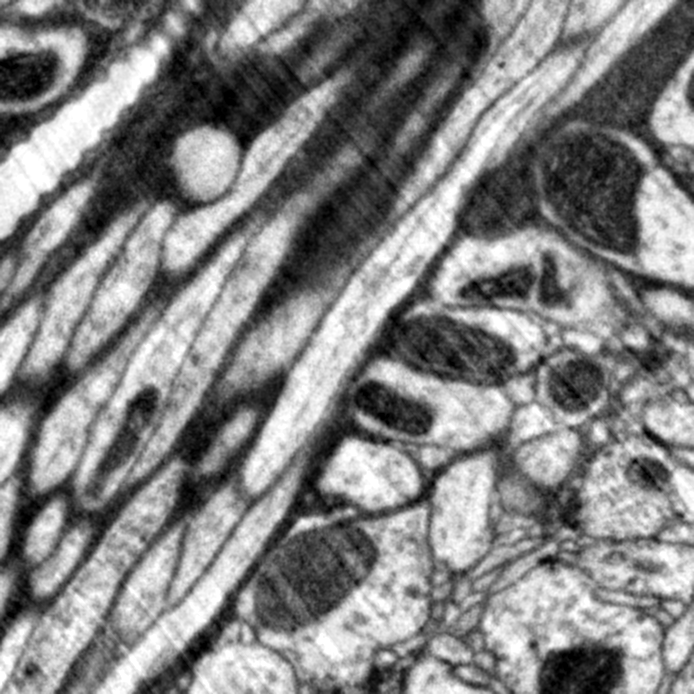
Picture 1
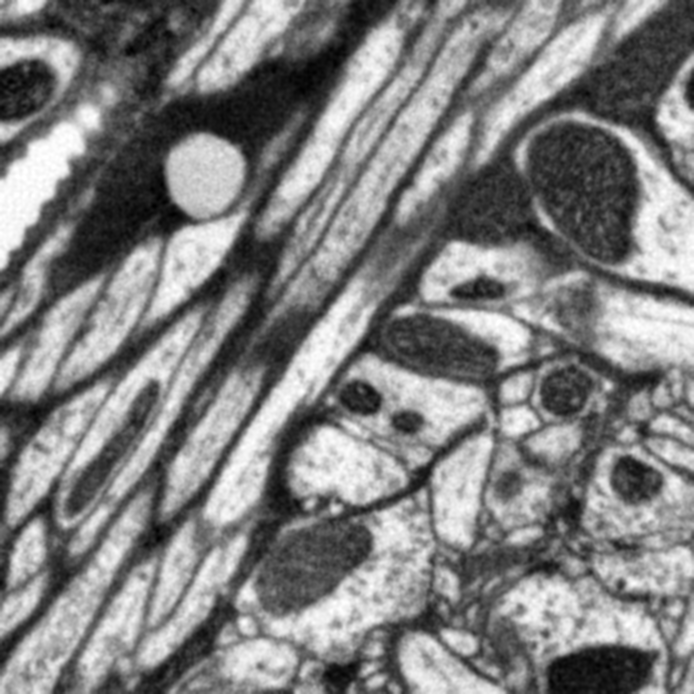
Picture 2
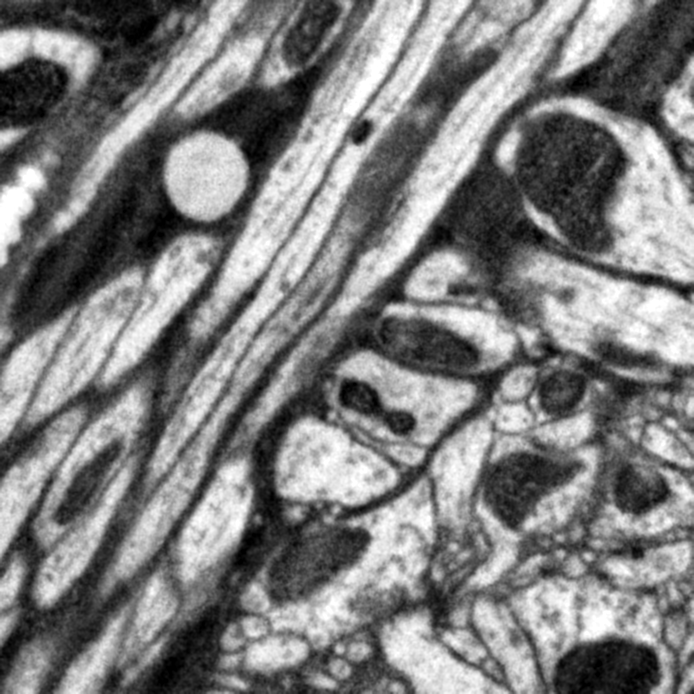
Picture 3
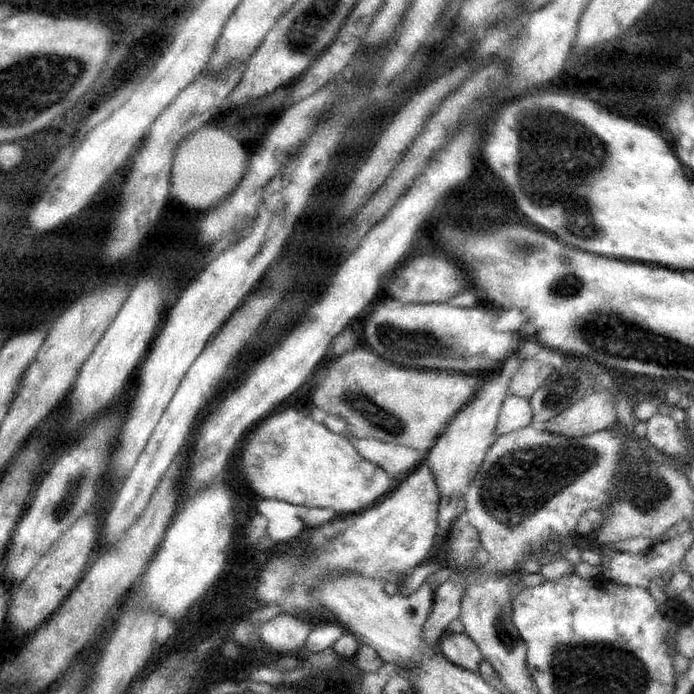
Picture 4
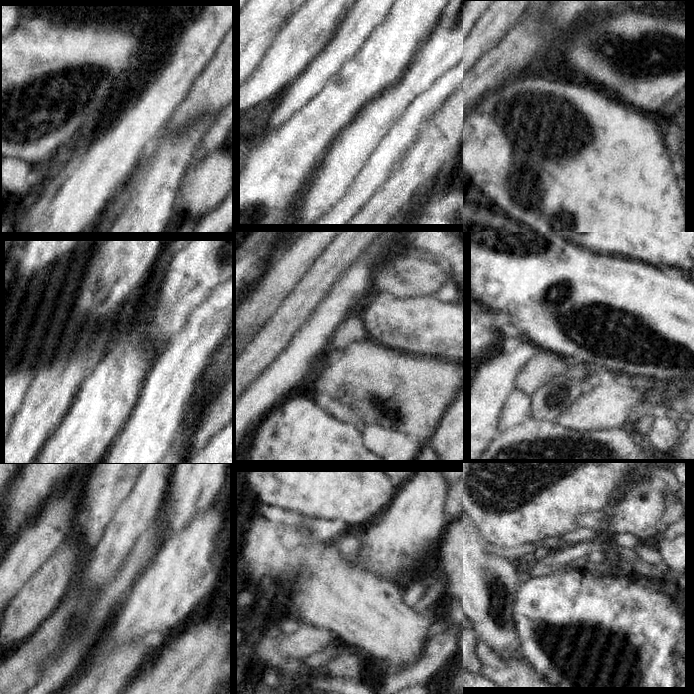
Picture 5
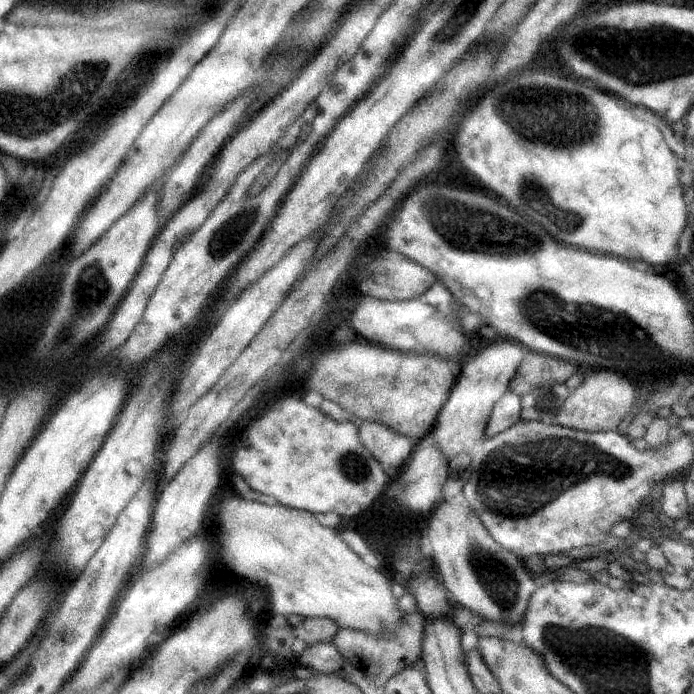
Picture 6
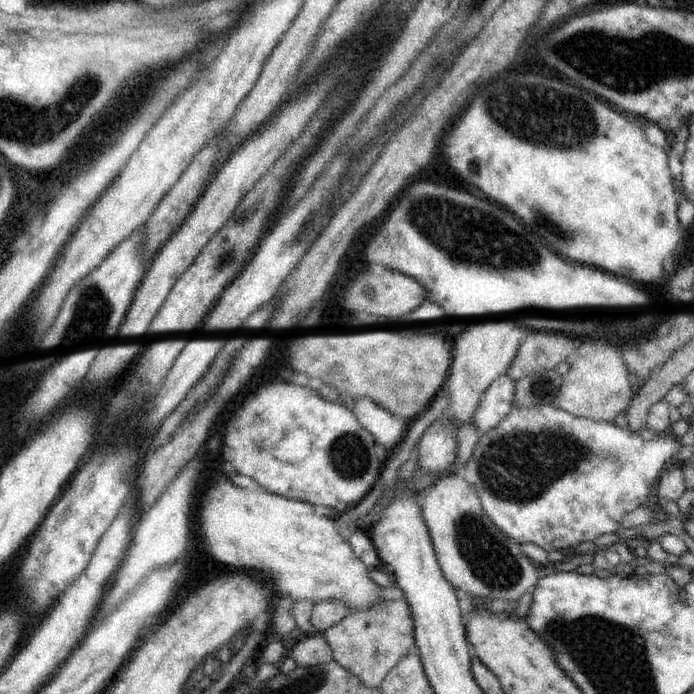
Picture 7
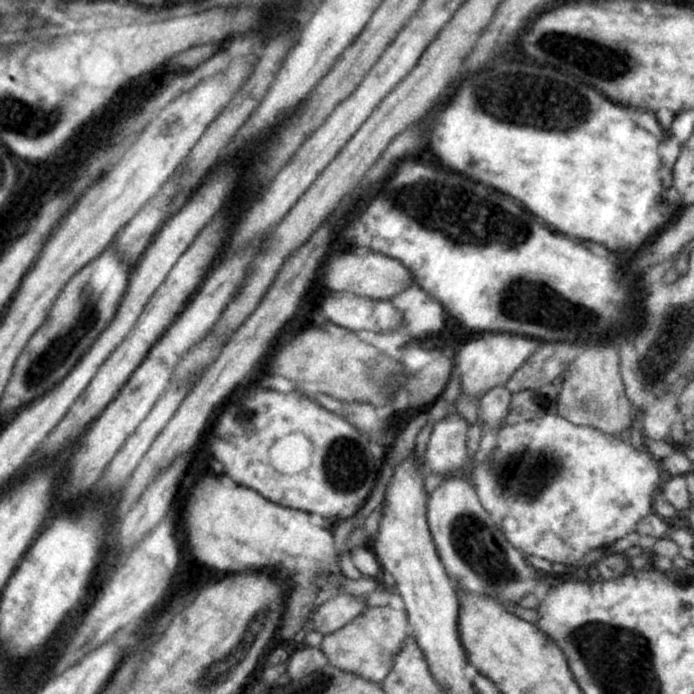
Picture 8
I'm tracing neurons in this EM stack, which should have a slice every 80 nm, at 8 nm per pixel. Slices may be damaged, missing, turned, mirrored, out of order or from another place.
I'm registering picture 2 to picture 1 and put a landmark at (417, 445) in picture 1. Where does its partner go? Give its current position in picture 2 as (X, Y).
(415, 444)

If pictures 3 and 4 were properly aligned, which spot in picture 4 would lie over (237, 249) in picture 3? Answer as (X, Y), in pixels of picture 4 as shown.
(238, 242)

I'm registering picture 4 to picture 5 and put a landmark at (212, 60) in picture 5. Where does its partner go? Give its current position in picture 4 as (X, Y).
(209, 48)

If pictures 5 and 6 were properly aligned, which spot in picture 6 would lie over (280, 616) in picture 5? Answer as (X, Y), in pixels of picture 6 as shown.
(275, 607)

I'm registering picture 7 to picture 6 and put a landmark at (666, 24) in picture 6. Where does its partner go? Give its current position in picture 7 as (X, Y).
(667, 30)

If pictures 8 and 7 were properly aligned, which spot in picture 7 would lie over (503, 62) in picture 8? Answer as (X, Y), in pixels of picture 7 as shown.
(504, 68)

